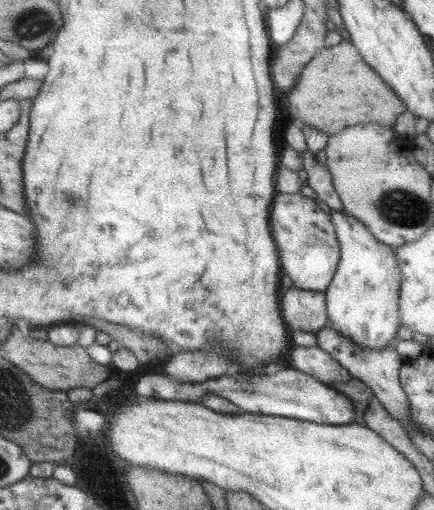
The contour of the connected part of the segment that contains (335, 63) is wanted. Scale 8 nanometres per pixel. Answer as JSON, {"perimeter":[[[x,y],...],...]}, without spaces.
{"perimeter":[[[344,40],[321,49],[303,67],[290,91],[287,97],[289,122],[301,122],[329,135],[365,123],[393,128],[397,116],[407,110],[387,83],[363,62],[356,48]]]}

